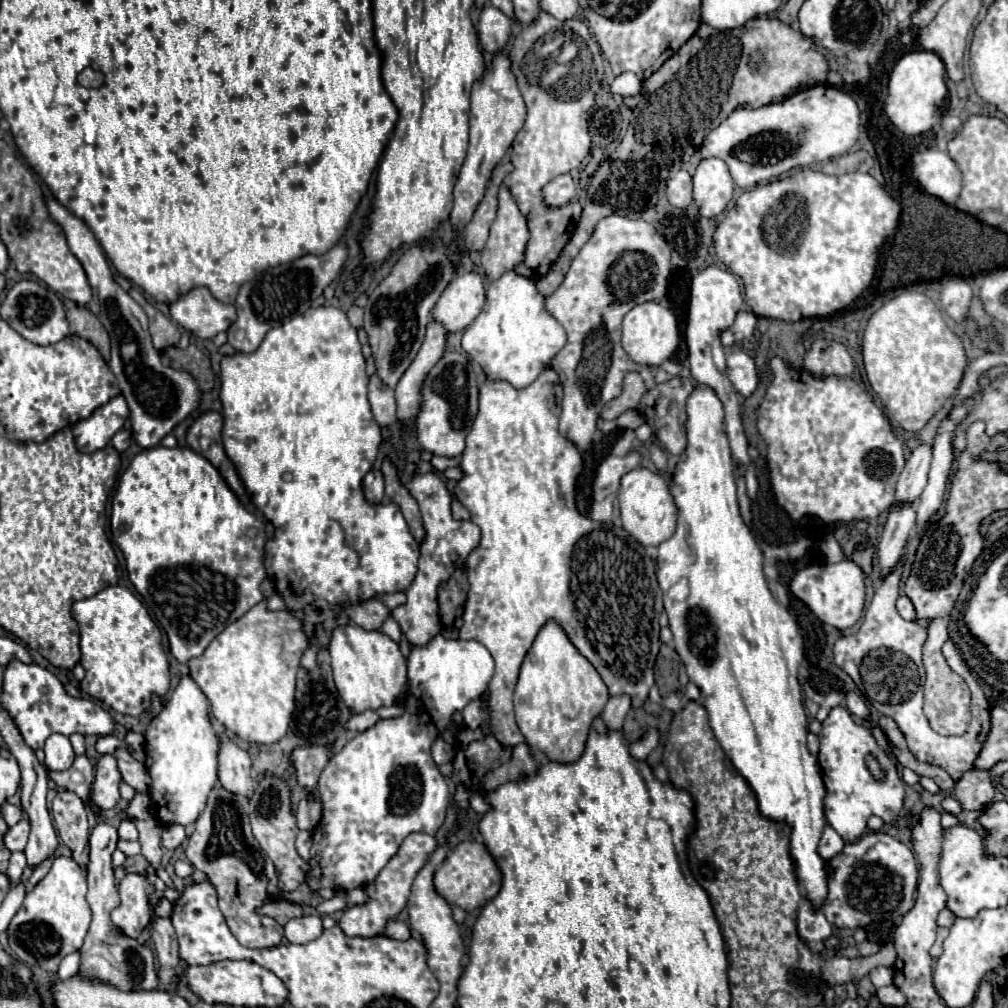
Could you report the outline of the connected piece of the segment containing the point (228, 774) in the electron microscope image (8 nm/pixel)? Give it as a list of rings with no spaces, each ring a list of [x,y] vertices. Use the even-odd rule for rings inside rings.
[[[224,732],[218,734],[220,752],[218,752],[218,778],[220,784],[246,800],[254,794],[254,778],[250,770],[250,754],[236,746]]]

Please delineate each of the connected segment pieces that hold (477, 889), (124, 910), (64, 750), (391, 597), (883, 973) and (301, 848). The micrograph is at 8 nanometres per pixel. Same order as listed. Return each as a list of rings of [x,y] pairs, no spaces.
[[[468,840],[468,842],[460,842],[442,862],[442,866],[436,870],[434,874],[434,886],[436,890],[452,904],[452,906],[460,906],[462,910],[470,912],[478,906],[484,906],[488,900],[492,900],[502,884],[502,874],[500,868],[496,864],[496,860],[492,858],[492,854],[486,850],[484,844]]]
[[[126,874],[120,884],[120,906],[112,912],[112,922],[126,932],[126,936],[138,938],[142,928],[150,924],[150,896],[154,886],[148,880],[148,874]]]
[[[62,734],[48,736],[44,752],[46,752],[44,764],[48,770],[68,770],[76,758],[70,740]]]
[[[392,592],[392,594],[380,594],[378,596],[382,602],[384,602],[384,606],[388,606],[390,610],[394,610],[394,606],[400,606],[400,604],[404,604],[404,592]]]
[[[878,966],[870,972],[870,980],[876,988],[882,988],[882,986],[890,986],[894,980],[892,980],[892,968],[884,968],[884,966]]]
[[[302,830],[302,832],[298,832],[298,838],[296,838],[296,850],[298,850],[298,854],[302,856],[302,860],[310,860],[310,832],[308,830]]]

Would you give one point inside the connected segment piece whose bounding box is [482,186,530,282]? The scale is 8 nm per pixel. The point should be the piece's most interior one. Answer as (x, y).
(509, 234)

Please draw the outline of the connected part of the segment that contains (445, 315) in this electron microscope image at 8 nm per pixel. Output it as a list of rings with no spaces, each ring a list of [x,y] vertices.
[[[478,272],[456,274],[432,310],[432,318],[454,334],[464,330],[482,310],[486,290]]]

